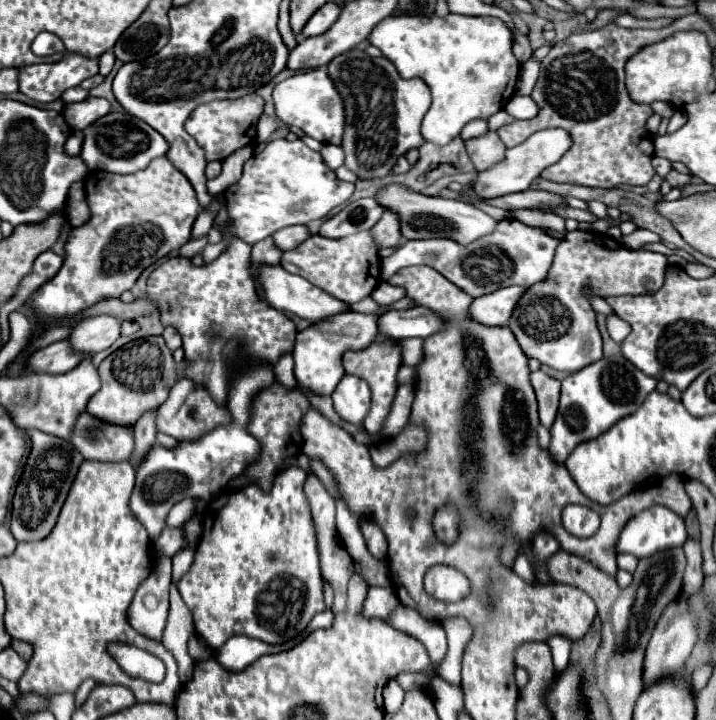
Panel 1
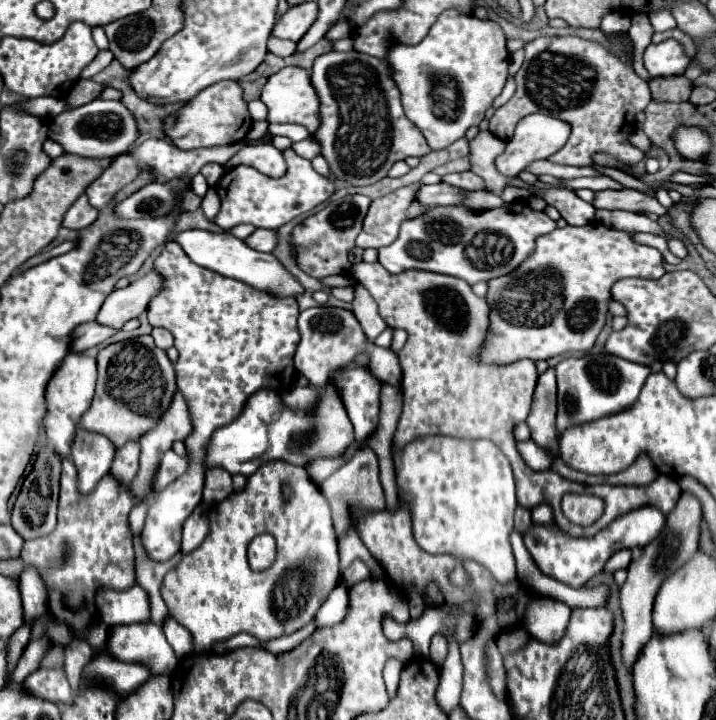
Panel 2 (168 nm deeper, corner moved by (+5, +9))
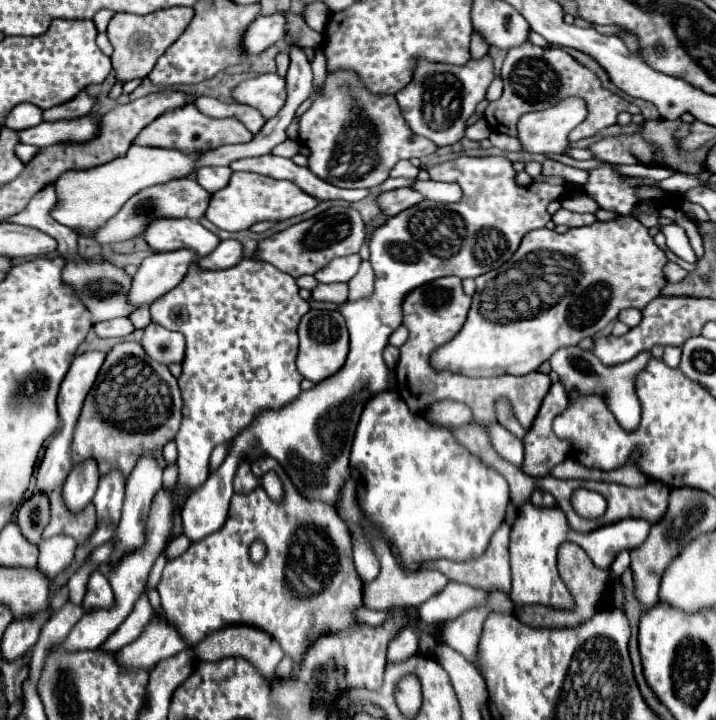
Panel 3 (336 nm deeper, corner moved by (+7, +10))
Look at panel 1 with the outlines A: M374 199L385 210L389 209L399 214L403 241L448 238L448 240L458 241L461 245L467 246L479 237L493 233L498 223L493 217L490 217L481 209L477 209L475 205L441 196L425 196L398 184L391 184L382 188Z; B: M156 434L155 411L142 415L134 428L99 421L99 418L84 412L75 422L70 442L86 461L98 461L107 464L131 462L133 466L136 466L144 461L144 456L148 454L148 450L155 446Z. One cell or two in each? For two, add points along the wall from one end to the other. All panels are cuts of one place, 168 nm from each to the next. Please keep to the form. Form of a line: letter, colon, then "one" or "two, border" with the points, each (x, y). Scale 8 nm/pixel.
A: one
B: two, border (134, 428), (134, 446), (130, 461)

